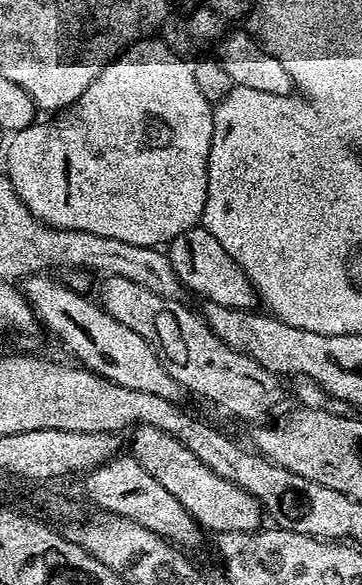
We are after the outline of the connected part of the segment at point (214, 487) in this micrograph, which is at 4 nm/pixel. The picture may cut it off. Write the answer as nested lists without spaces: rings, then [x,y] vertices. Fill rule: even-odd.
[[[140,425],[134,430],[135,438],[131,441],[130,456],[134,457],[185,511],[189,511],[192,519],[198,523],[200,530],[207,531],[211,529],[212,534],[224,533],[225,531],[251,531],[254,532],[260,528],[260,517],[263,517],[263,509],[255,497],[249,495],[243,488],[229,483],[229,479],[221,479],[189,447],[177,443],[173,435],[165,431],[157,431],[157,427]]]

